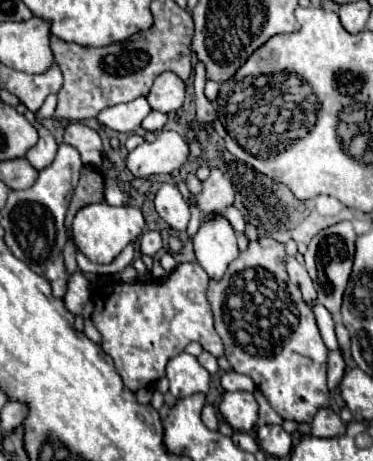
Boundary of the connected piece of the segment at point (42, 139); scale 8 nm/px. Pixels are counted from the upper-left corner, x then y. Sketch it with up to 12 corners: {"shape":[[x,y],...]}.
{"shape":[[27,109],[24,116],[38,130],[38,142],[26,152],[36,170],[56,156],[52,132]]}

